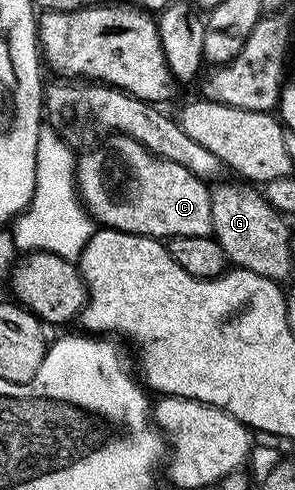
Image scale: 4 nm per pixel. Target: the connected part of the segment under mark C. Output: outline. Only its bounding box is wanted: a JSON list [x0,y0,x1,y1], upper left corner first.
[75,134,212,238]

